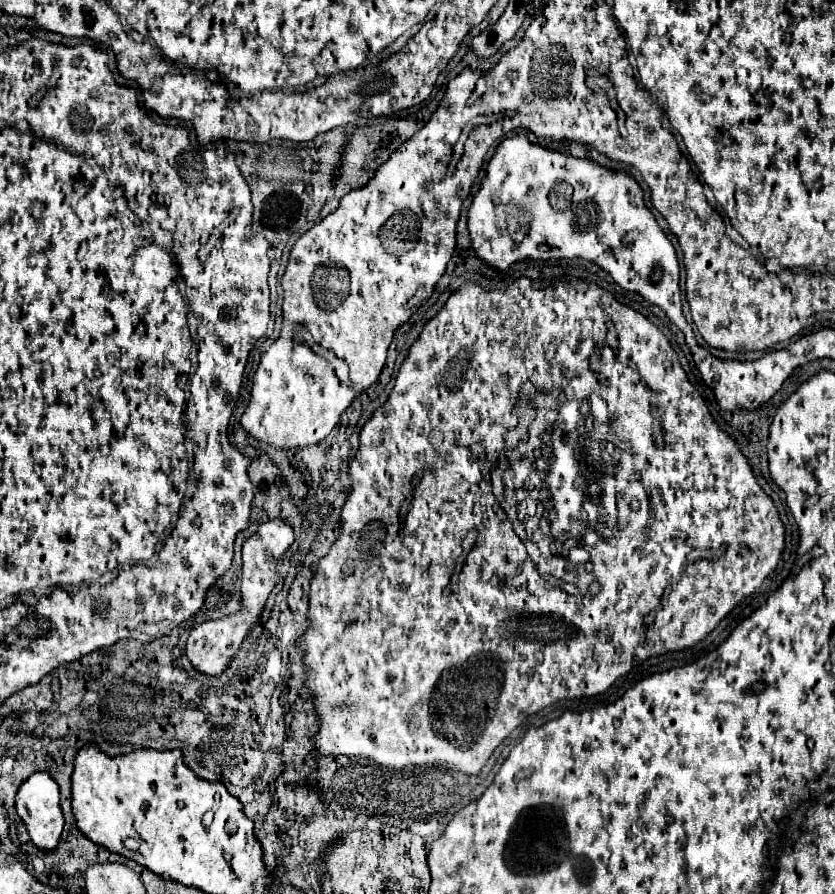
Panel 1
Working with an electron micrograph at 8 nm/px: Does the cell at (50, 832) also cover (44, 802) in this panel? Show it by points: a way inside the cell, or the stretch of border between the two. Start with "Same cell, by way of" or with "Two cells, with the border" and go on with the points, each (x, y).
Same cell, by way of (40, 820)

